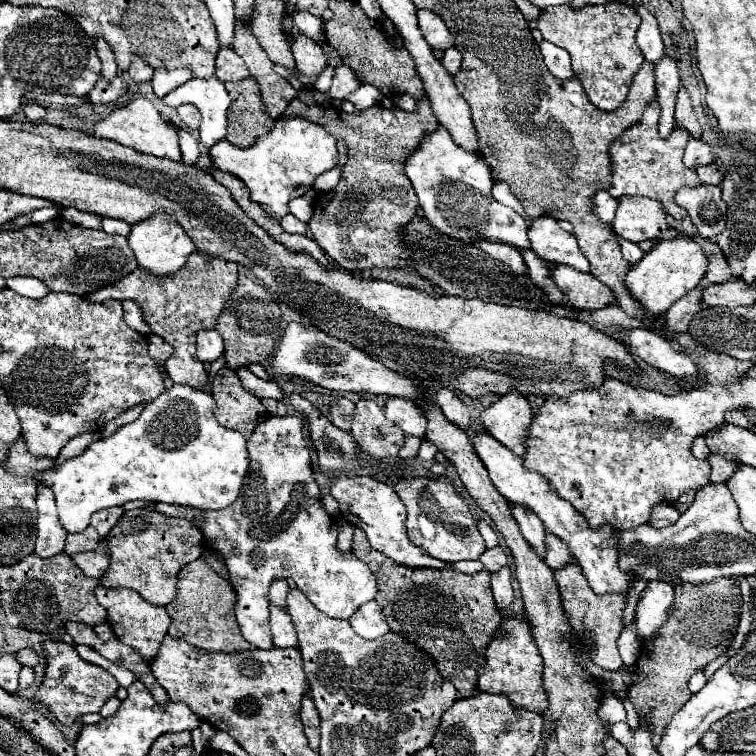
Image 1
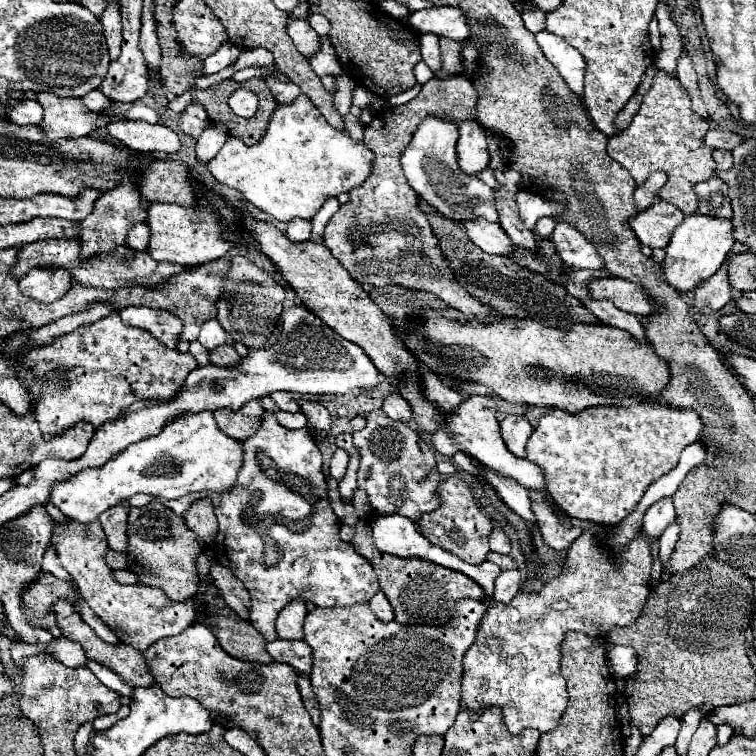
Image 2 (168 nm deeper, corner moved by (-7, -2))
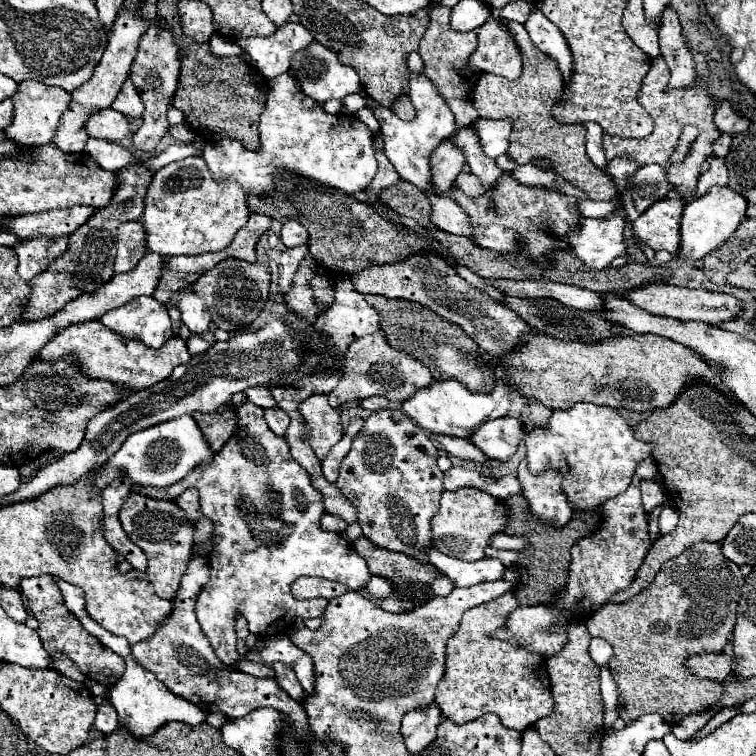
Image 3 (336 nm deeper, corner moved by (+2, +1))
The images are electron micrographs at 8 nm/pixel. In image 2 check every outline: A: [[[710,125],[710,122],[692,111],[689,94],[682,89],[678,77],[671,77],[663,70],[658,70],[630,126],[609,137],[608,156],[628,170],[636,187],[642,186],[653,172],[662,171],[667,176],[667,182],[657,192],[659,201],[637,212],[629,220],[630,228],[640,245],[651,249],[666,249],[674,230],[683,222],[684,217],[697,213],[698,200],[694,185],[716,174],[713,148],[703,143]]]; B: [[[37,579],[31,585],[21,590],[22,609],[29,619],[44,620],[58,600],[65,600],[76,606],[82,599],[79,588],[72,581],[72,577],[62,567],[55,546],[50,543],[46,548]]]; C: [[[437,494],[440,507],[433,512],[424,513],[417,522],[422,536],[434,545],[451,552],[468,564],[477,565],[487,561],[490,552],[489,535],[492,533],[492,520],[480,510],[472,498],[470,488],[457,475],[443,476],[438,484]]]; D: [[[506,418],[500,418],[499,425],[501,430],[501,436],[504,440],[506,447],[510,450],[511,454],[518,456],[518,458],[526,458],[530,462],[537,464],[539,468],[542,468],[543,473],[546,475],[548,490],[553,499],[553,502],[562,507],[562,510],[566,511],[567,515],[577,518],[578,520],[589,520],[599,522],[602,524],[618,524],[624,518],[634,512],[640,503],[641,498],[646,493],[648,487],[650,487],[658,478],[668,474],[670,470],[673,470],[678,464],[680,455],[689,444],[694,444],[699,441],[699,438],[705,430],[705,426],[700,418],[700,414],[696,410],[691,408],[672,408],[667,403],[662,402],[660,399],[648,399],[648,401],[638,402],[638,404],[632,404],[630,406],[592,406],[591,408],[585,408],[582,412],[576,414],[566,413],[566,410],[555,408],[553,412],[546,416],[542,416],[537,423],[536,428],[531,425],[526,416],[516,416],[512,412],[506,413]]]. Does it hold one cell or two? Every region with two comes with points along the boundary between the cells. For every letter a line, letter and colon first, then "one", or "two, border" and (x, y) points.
A: two, border (659, 200), (673, 203), (685, 215)
B: two, border (43, 571), (50, 572), (62, 580), (72, 582)
C: one
D: two, border (535, 429), (531, 432), (525, 443), (526, 457)

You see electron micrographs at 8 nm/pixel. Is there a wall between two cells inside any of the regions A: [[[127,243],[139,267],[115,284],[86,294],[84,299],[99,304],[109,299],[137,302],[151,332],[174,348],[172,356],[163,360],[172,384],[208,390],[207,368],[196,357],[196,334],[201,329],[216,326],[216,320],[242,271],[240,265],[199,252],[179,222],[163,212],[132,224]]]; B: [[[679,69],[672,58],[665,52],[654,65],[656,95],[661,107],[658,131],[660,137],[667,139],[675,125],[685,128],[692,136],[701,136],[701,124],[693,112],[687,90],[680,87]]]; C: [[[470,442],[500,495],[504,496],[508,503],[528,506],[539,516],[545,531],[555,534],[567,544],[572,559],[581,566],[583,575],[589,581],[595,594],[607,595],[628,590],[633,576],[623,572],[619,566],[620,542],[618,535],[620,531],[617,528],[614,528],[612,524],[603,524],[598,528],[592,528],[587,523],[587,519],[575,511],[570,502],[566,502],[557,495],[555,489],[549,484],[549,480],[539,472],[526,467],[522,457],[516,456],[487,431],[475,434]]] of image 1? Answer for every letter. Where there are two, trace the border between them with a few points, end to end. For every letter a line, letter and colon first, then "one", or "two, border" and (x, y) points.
A: two, border (198, 251), (195, 251), (177, 271), (167, 275), (154, 275), (139, 267)
B: two, border (679, 88), (676, 92), (673, 112), (676, 124)
C: one

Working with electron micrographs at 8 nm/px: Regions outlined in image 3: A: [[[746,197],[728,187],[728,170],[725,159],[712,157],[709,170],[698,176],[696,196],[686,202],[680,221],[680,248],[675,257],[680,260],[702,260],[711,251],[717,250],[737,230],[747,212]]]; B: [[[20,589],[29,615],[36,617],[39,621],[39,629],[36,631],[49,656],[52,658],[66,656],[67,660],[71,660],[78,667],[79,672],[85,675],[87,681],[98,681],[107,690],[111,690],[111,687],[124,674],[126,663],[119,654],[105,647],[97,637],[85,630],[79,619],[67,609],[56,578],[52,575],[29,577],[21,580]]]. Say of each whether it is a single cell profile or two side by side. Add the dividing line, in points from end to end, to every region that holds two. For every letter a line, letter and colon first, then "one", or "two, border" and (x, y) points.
A: two, border (727, 185), (713, 185), (702, 195), (696, 196)
B: one

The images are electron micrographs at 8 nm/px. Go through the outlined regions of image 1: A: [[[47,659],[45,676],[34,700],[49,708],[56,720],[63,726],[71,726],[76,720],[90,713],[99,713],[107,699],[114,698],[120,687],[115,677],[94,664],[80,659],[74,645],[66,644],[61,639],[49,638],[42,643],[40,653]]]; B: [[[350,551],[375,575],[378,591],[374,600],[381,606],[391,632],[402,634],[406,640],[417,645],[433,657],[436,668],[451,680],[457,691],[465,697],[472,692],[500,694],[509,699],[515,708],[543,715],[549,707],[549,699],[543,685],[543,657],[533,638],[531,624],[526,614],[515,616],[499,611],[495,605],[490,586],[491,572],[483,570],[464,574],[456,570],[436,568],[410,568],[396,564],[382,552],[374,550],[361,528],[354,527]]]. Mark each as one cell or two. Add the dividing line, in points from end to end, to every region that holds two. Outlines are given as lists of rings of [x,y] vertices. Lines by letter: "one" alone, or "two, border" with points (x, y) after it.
A: one
B: two, border (500, 611), (500, 624), (486, 646), (483, 664), (476, 672), (475, 689), (477, 691)

